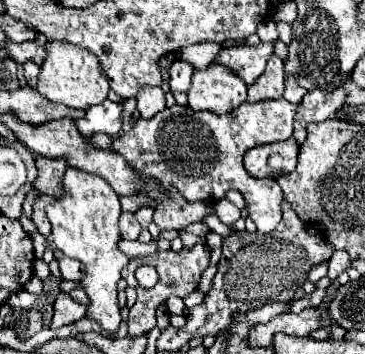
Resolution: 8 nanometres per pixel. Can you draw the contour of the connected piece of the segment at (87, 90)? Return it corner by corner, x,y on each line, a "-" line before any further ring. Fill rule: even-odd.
47,41
45,45
45,61
41,65
37,89
43,97
55,103
63,103
75,109
89,109
107,99
109,81
105,73
101,73
101,65
93,53
87,49
77,49
77,45
69,45
69,41

